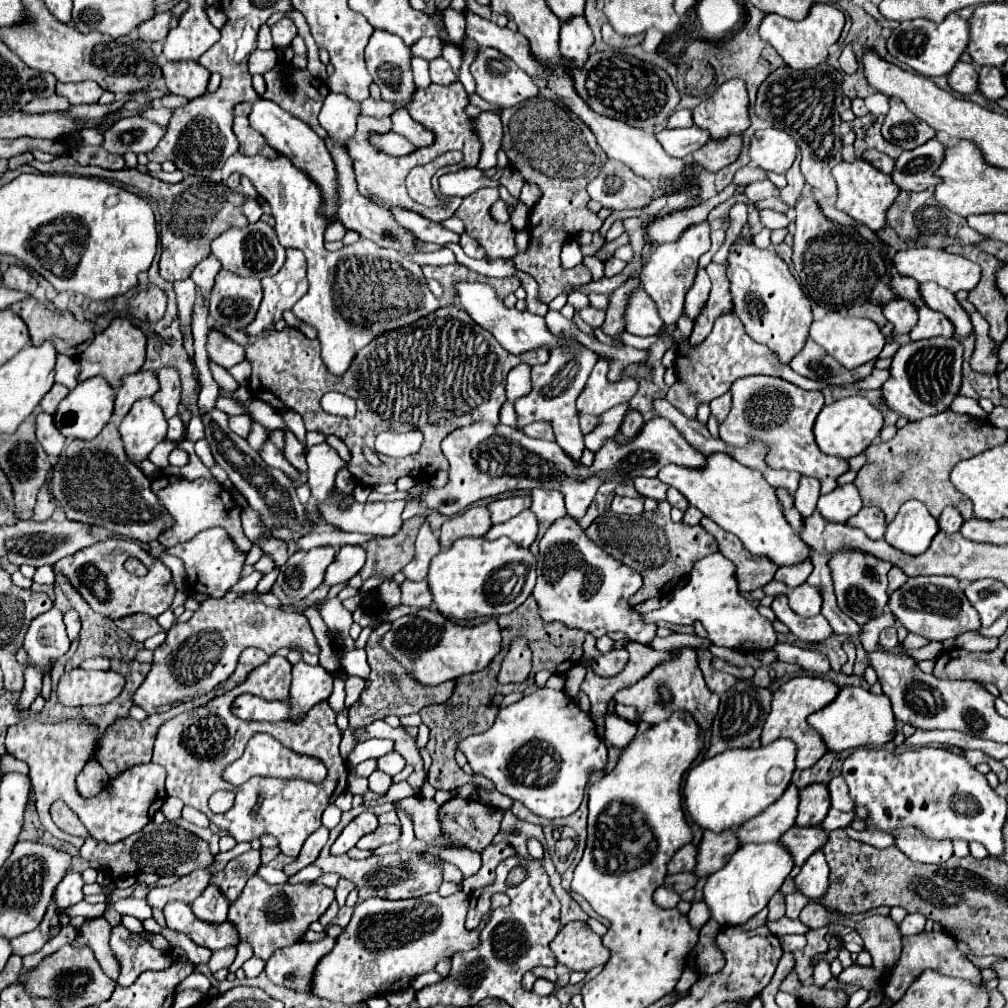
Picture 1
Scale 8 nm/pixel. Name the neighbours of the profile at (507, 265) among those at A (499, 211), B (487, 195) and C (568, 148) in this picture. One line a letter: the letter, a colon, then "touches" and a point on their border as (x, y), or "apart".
A: apart
B: touches (498, 258)
C: touches (514, 265)

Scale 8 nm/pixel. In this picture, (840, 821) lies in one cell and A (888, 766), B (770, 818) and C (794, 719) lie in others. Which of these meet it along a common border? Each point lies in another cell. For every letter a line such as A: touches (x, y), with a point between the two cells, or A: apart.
A: touches (864, 809)
B: apart
C: apart

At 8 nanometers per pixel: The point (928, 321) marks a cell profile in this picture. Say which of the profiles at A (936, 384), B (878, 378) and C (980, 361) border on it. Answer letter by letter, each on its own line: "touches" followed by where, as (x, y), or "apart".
A: touches (932, 337)
B: apart
C: apart

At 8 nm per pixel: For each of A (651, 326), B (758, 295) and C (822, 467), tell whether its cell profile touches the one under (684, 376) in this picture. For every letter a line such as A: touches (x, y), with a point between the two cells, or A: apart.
A: apart
B: touches (758, 341)
C: touches (776, 377)

